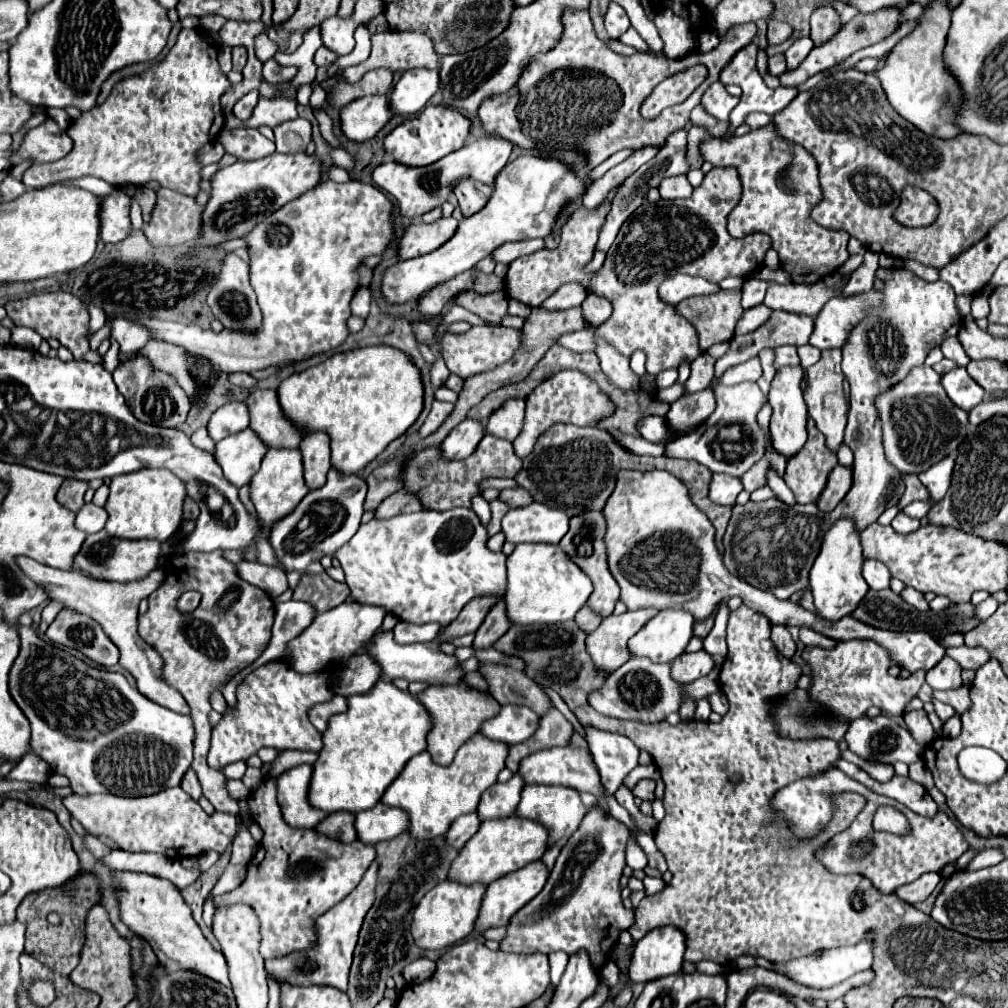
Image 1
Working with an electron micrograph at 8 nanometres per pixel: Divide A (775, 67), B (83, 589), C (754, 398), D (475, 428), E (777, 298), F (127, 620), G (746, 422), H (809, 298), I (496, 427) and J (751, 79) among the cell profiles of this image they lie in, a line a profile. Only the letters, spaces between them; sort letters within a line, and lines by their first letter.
A
B F
C G
D
E H
I
J

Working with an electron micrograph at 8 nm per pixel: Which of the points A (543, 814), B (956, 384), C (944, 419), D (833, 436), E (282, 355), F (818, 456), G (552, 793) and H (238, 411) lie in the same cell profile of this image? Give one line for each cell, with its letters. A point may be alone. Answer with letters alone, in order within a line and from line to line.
A G
B
C
D
E
F
H

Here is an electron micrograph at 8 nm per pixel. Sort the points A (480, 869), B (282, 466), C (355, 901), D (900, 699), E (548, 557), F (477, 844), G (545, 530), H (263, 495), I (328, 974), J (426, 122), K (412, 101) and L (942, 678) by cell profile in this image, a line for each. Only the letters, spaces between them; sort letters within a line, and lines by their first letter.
A F
B H
C I
D
E
G
J
K
L

